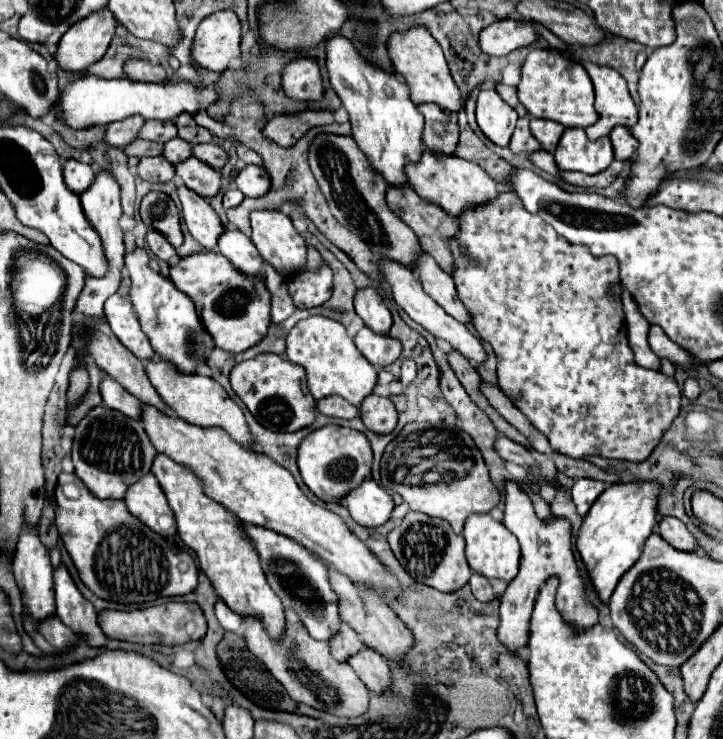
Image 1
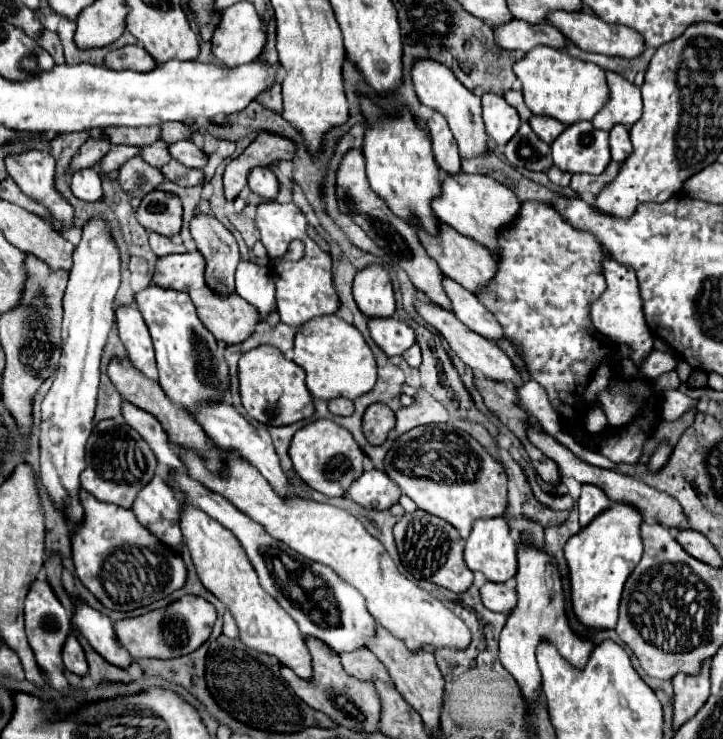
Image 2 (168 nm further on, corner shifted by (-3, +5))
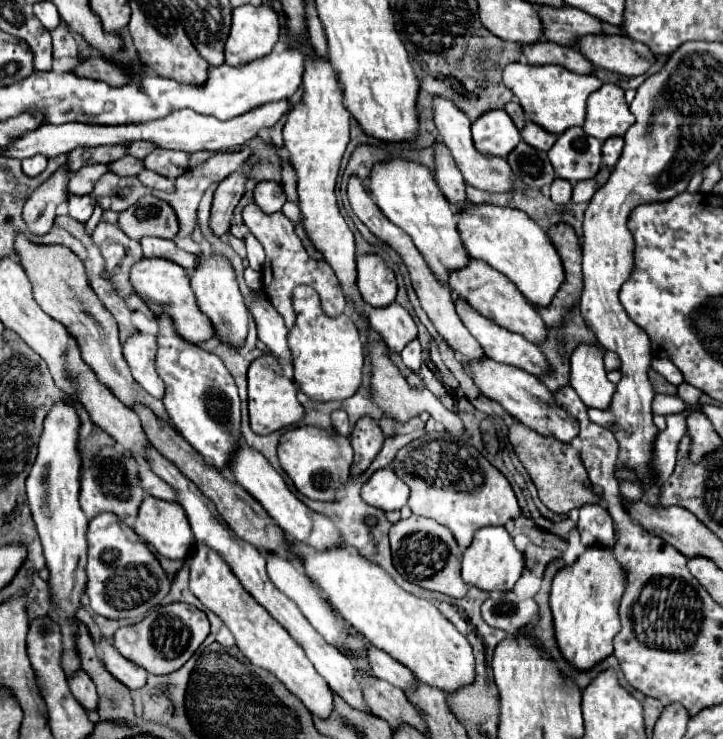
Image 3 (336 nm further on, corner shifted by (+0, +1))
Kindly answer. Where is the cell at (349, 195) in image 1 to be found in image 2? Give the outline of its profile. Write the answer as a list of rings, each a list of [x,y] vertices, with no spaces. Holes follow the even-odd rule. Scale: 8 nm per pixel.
[[[353,149],[349,151],[341,165],[339,165],[339,171],[337,171],[337,201],[339,201],[339,209],[341,213],[349,215],[357,225],[361,225],[365,229],[365,233],[401,267],[407,271],[411,283],[427,295],[427,299],[431,303],[435,303],[437,307],[441,309],[449,309],[451,311],[451,301],[443,289],[443,273],[439,269],[439,265],[425,253],[419,237],[417,237],[417,231],[405,223],[403,219],[397,219],[389,207],[385,205],[383,199],[379,199],[369,183],[367,183],[367,177],[365,177],[365,159],[363,159],[363,153]]]

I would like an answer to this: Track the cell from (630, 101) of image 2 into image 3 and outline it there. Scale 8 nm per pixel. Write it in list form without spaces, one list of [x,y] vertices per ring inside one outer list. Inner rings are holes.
[[[606,83],[588,97],[588,111],[582,129],[600,141],[614,135],[624,135],[634,123],[634,115],[624,99],[624,89]]]

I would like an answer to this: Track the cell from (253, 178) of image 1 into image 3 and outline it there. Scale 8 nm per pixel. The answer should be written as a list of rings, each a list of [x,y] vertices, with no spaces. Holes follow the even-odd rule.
[[[260,181],[254,187],[254,201],[264,213],[276,213],[282,209],[286,195],[280,183],[274,181]]]

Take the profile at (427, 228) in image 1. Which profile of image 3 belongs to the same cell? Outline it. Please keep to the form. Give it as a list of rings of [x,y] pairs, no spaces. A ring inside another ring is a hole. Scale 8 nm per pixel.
[[[470,259],[466,267],[462,269],[452,269],[448,283],[452,291],[458,297],[464,297],[476,311],[486,315],[490,321],[506,327],[512,333],[524,335],[528,341],[538,343],[546,337],[546,327],[540,315],[534,311],[534,307],[528,303],[528,299],[518,291],[518,287],[502,273],[498,273],[494,267],[490,267],[482,259]]]

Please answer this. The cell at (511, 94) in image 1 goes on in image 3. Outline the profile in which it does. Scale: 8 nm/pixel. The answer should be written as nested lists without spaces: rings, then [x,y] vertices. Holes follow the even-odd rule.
[[[510,101],[510,103],[506,103],[506,113],[512,117],[512,121],[514,121],[514,125],[522,131],[522,127],[524,127],[524,123],[526,123],[526,115],[524,115],[524,109],[520,107],[520,103],[518,101]]]

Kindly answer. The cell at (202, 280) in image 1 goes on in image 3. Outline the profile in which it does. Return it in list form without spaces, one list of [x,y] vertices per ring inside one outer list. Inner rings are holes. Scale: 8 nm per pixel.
[[[142,259],[130,271],[130,281],[134,285],[134,291],[146,301],[146,305],[152,309],[154,315],[158,315],[158,311],[166,311],[174,319],[178,333],[182,337],[190,341],[206,341],[206,339],[216,337],[214,325],[196,305],[186,269],[182,269],[178,263],[168,261],[168,259]]]

